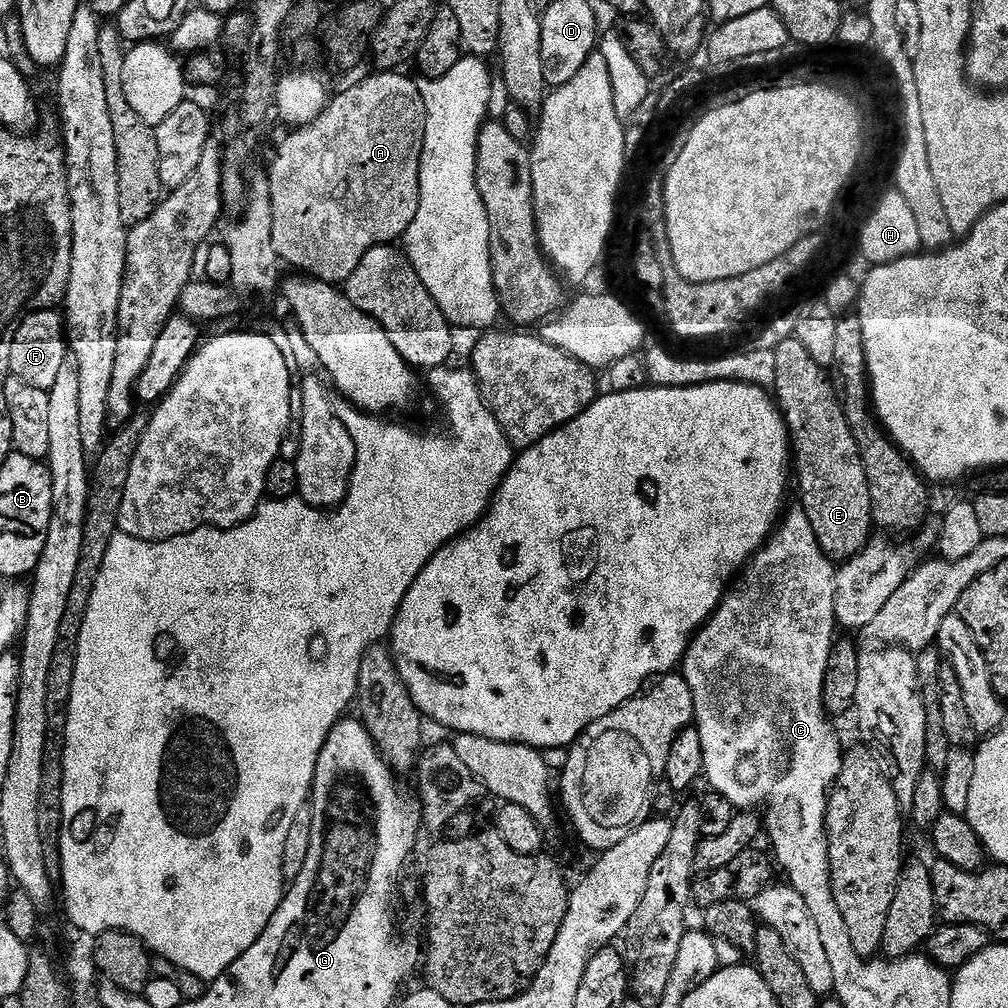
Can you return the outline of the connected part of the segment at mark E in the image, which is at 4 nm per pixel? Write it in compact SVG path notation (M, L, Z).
M792 337L781 343L774 350L775 359L775 379L774 387L772 389L774 398L777 402L777 407L784 416L784 425L788 428L788 438L790 441L791 451L794 453L794 484L800 487L800 500L798 500L799 507L804 509L806 518L810 518L810 526L814 526L814 538L818 538L818 546L825 552L825 554L833 560L833 562L843 562L854 558L868 545L870 537L874 532L874 525L872 523L872 507L870 506L870 482L866 482L866 466L862 466L862 454L858 442L854 438L854 434L848 425L848 419L841 406L841 399L839 398L837 389L829 376L829 373L818 366L814 358L807 353L806 346L802 342Z

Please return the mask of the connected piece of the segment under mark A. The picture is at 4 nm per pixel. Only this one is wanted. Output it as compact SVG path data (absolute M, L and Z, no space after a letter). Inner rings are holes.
M380 70L377 76L368 76L361 84L348 88L329 99L328 104L322 109L309 124L301 124L280 144L272 165L266 169L268 185L270 186L270 202L274 216L274 250L280 256L285 265L293 264L301 273L309 277L325 280L328 284L343 285L345 280L354 274L358 262L369 250L377 244L391 245L403 237L404 232L414 222L414 214L418 214L420 205L420 163L422 162L422 150L424 149L424 135L426 134L426 106L422 102L419 83L408 76L400 76L396 70Z

